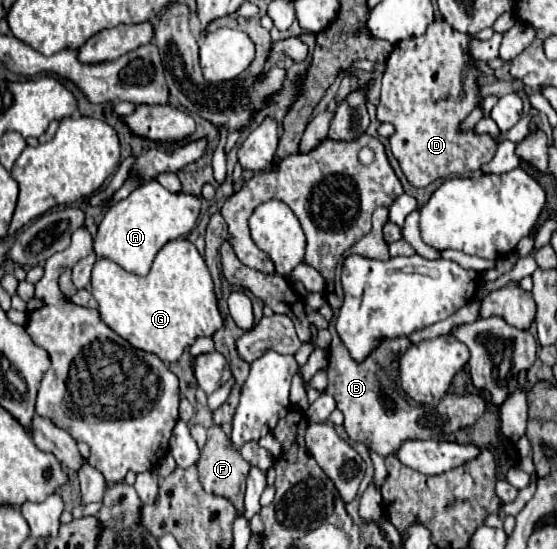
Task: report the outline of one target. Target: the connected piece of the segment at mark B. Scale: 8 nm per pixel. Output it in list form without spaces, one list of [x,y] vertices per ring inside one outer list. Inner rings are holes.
[[[334,321],[330,325],[332,333],[332,345],[330,345],[330,365],[328,365],[328,375],[330,369],[334,369],[334,399],[338,409],[344,413],[344,429],[350,439],[364,443],[366,447],[374,449],[378,455],[394,455],[396,449],[408,439],[436,439],[444,433],[454,433],[462,427],[474,425],[480,415],[484,413],[484,399],[480,395],[446,395],[440,405],[430,407],[426,405],[426,421],[424,421],[424,405],[416,405],[414,401],[406,399],[406,393],[400,387],[398,381],[398,355],[402,355],[408,347],[408,339],[386,339],[382,345],[364,361],[356,363],[342,339],[338,337],[334,329]],[[396,363],[394,369],[390,365]],[[390,377],[393,377],[390,383]],[[382,385],[382,387],[380,387]]]

